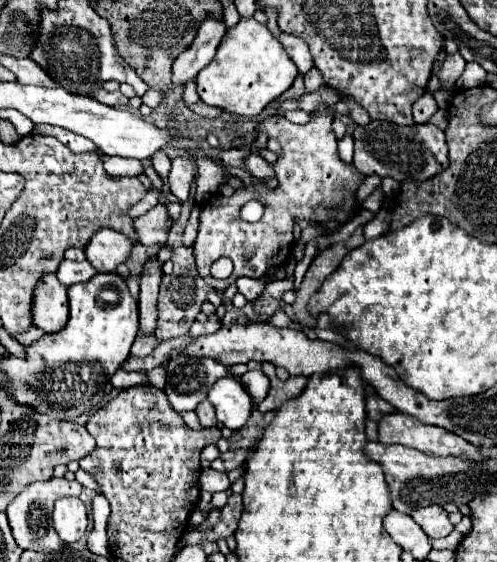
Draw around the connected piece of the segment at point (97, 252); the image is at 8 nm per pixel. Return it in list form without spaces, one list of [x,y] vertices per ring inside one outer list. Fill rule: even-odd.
[[[99,229],[85,247],[89,263],[99,273],[111,273],[119,263],[125,263],[131,253],[131,239],[115,229]]]

